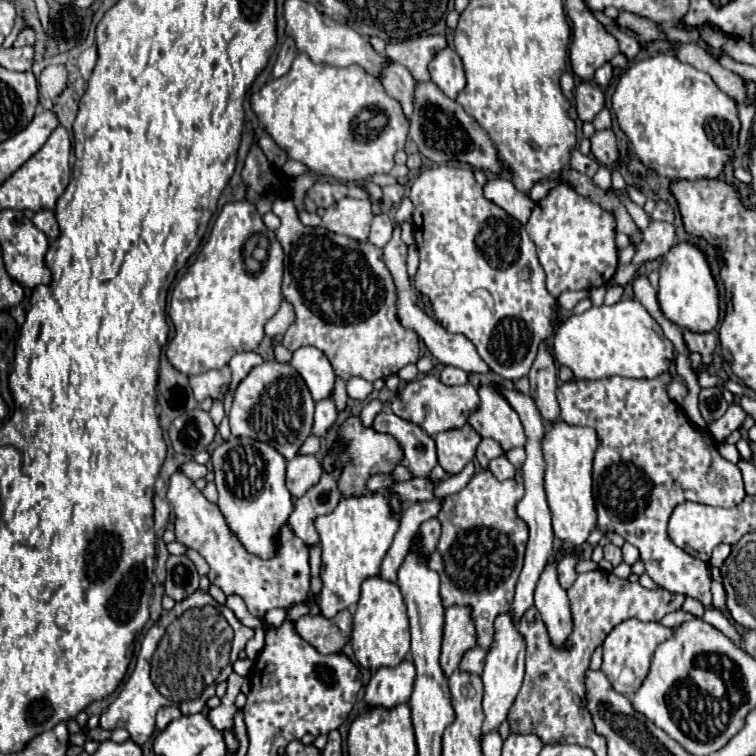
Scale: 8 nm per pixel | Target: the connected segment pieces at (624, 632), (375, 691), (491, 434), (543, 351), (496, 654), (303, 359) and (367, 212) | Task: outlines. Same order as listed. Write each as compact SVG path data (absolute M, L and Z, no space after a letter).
M625 620L621 624L617 624L605 638L603 642L603 664L601 670L605 672L605 676L609 678L611 686L625 694L631 696L645 680L647 672L649 672L649 662L653 658L655 648L665 642L669 636L673 634L671 628L661 626L659 622L641 622L641 620Z
M403 660L397 668L379 668L365 688L365 708L383 706L393 708L397 704L407 704L413 692L415 668L413 662Z
M479 386L481 408L469 418L469 424L483 436L501 444L503 452L523 448L527 442L523 424L509 402L491 386Z
M541 344L541 348L539 348L535 364L529 372L529 382L531 382L529 394L535 400L543 422L547 426L553 426L559 420L559 404L557 404L557 398L555 398L557 364L555 364L555 360L549 354L545 344Z
M501 614L495 624L495 640L491 650L487 652L485 670L481 674L485 696L483 696L483 710L485 710L485 722L483 722L483 736L489 732L495 732L503 720L507 720L507 714L517 698L517 692L523 682L523 670L525 670L525 646L521 640L521 634L517 632L517 626L511 620L511 614Z
M309 346L299 348L297 352L293 352L291 366L301 374L315 402L321 402L333 394L335 374L327 356L321 350Z
M341 198L329 206L323 214L323 226L335 234L343 234L355 240L367 240L373 210L369 198Z

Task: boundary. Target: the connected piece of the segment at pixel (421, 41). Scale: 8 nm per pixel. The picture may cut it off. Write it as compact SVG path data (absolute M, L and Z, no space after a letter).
M431 34L431 36L409 38L403 42L389 42L385 54L393 62L399 62L405 68L409 68L409 72L413 74L415 80L429 80L427 66L433 60L433 56L441 48L445 48L445 44L447 44L445 36Z

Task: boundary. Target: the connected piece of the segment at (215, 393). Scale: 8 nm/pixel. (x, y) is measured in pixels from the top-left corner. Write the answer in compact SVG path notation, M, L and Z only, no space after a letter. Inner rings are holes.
M225 366L221 370L209 370L205 374L197 374L197 376L189 378L189 384L193 388L197 402L203 402L205 398L219 402L223 398L223 386L229 382L231 382L229 366Z

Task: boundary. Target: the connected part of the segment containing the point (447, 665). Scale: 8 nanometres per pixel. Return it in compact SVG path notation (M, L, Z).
M449 606L445 610L443 626L443 648L441 648L441 668L449 678L459 666L461 656L475 646L475 628L469 620L469 608Z

